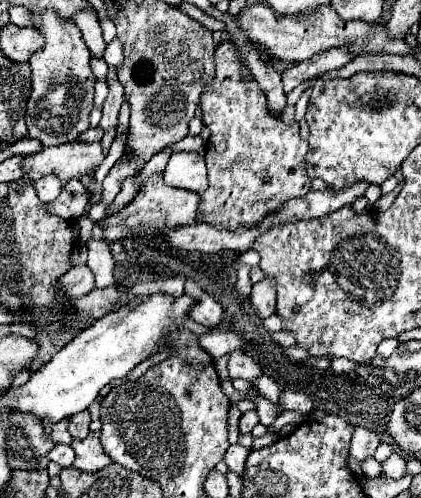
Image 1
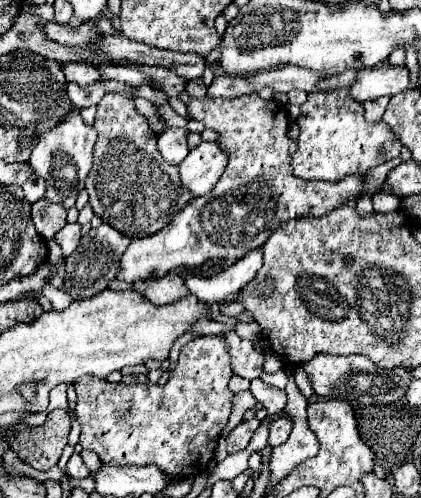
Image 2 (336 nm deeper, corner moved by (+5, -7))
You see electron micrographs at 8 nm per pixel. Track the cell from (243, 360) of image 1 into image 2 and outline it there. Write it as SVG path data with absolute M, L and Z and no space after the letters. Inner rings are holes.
M256 378L256 380L250 382L250 392L252 392L254 398L268 410L270 416L280 414L280 412L286 408L286 402L288 402L286 392L274 388L274 386L270 386L270 384L264 384L260 378Z

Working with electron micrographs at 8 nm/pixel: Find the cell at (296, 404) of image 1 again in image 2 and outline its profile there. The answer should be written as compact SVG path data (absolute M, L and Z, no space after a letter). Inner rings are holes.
M278 416L278 418L274 418L272 422L270 422L270 426L268 426L268 432L270 432L270 436L268 436L268 446L280 446L280 444L284 444L284 440L288 440L288 436L290 436L290 430L292 430L292 420L286 420L286 418L282 418L282 416Z

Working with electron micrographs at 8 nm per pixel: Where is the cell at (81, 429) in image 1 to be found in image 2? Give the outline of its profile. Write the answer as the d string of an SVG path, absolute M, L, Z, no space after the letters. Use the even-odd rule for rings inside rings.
M74 454L74 456L70 458L66 472L68 472L68 476L70 476L70 478L88 478L88 476L90 476L90 472L88 472L86 464L82 462L82 458L80 458L78 454Z

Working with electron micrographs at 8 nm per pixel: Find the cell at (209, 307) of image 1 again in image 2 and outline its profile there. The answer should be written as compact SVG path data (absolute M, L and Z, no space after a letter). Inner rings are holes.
M168 272L168 274L160 276L160 278L148 276L148 280L136 282L134 290L144 294L152 304L158 304L158 306L176 302L176 300L190 294L188 288L184 288L184 278L174 274L174 272Z

